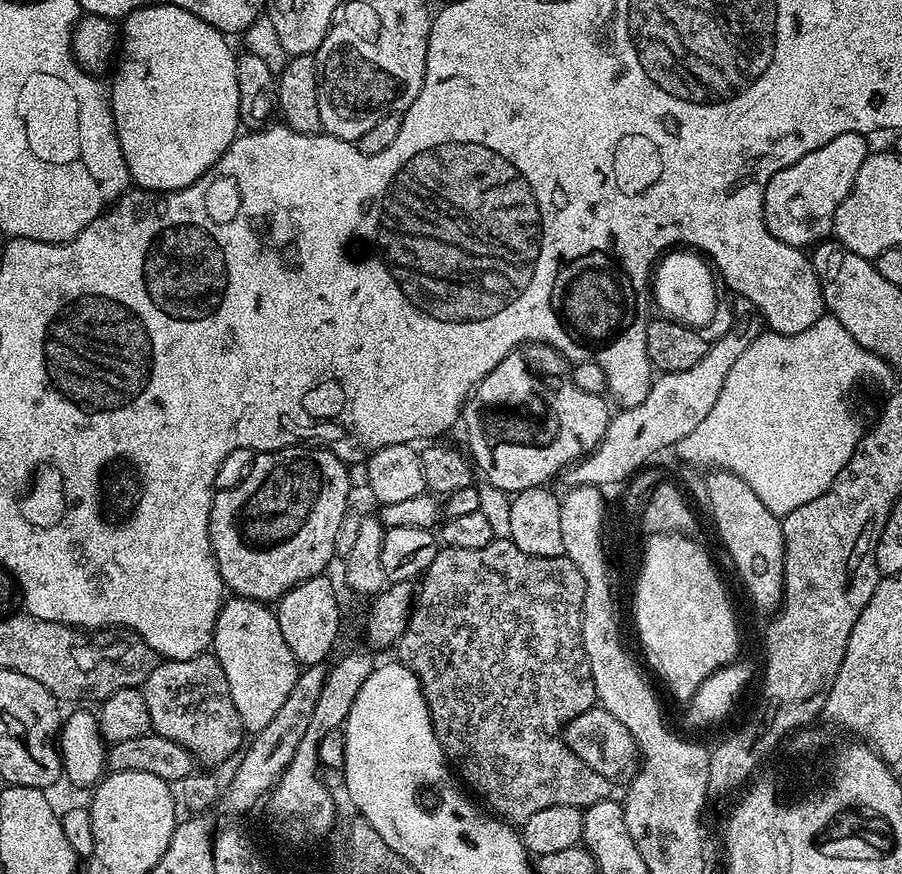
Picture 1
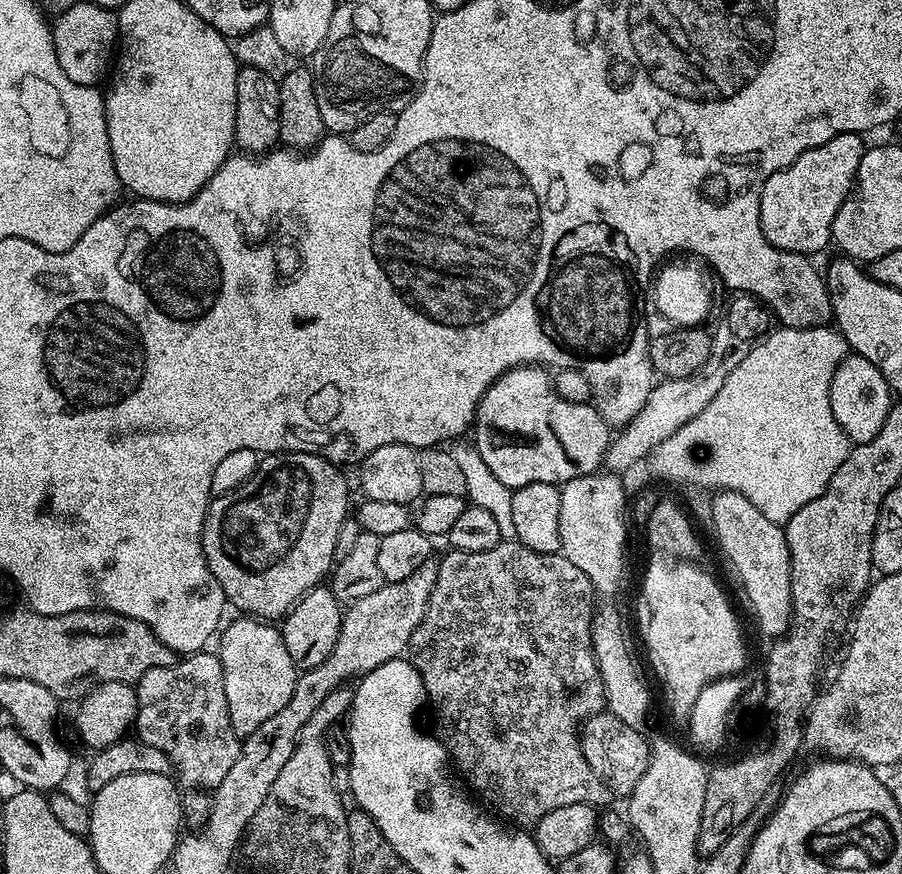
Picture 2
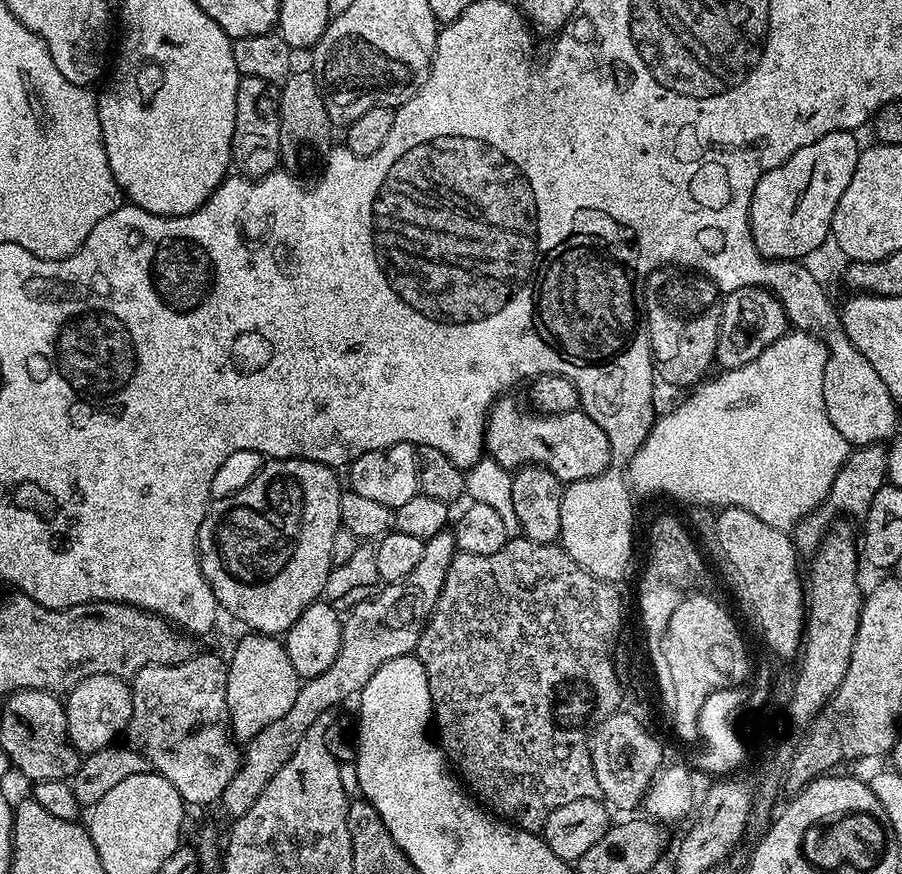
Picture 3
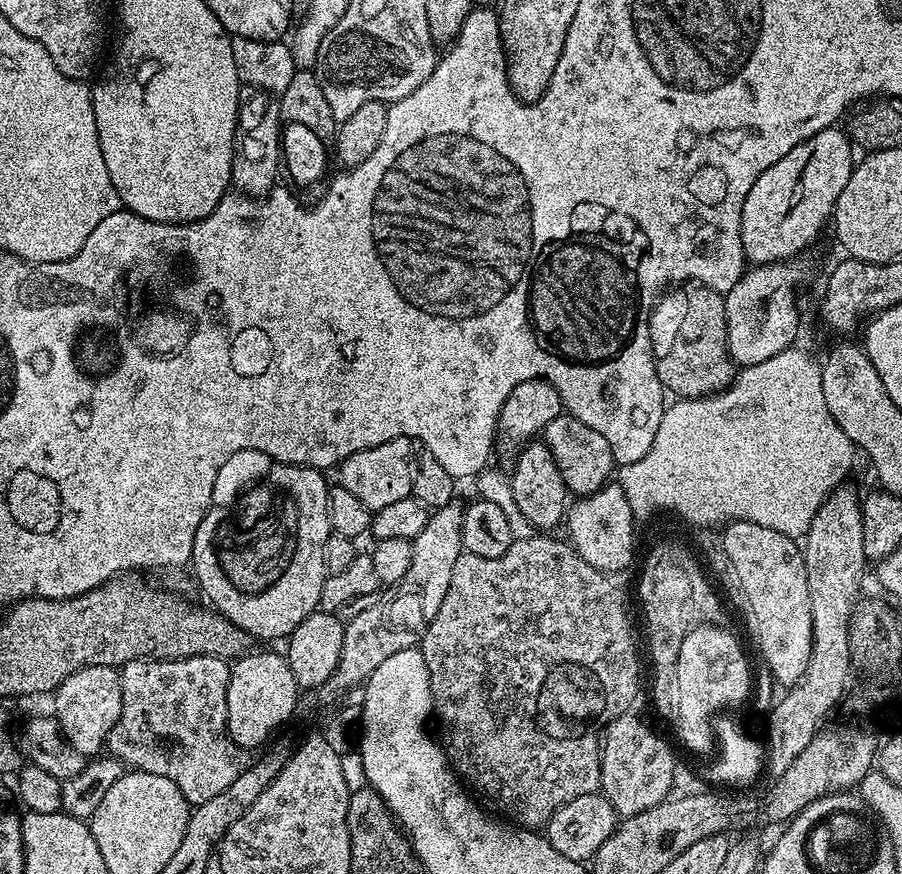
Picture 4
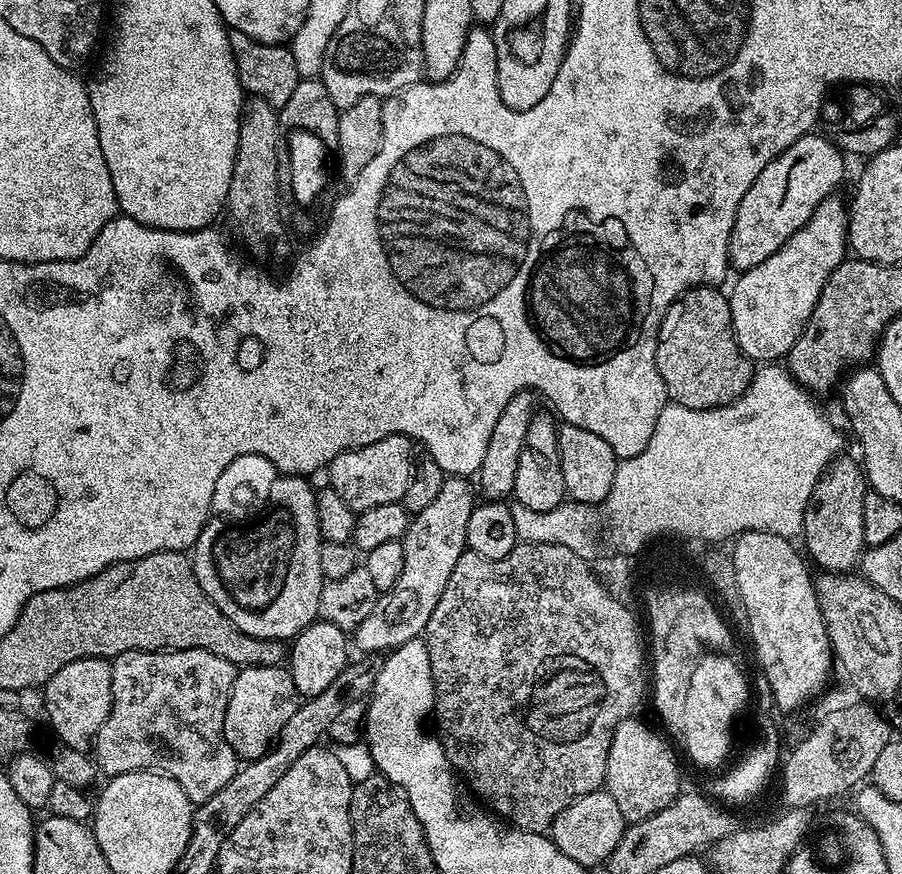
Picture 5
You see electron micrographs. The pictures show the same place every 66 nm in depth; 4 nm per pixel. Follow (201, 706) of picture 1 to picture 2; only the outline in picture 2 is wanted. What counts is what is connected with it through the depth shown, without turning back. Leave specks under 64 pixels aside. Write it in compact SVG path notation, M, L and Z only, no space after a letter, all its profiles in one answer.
M201 650L177 659L174 666L146 670L135 690L138 714L134 732L138 739L170 758L185 789L214 790L230 774L230 766L238 762L242 743L230 722L219 655L212 650Z

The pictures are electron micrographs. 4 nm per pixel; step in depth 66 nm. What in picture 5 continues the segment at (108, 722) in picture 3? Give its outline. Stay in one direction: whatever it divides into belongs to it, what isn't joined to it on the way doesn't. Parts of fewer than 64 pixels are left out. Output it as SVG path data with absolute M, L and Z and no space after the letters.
M103 656L82 658L62 666L54 678L42 686L44 708L56 731L59 743L66 748L88 752L93 747L98 730L108 720L112 705L112 665Z

